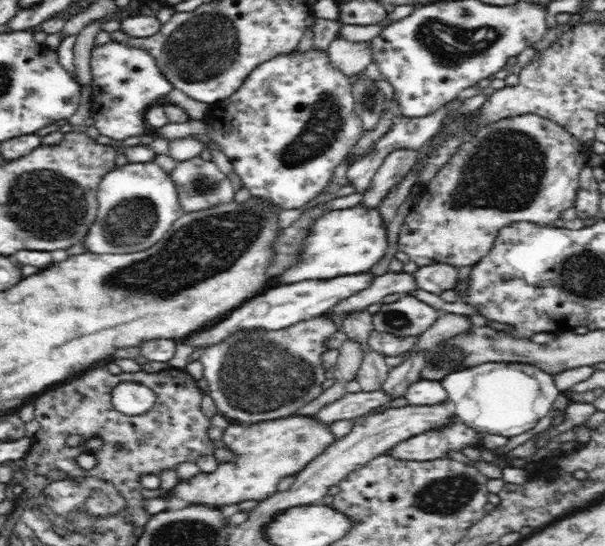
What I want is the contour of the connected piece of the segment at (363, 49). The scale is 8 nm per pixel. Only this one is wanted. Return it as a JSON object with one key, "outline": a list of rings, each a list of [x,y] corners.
{"outline":[[[344,39],[333,40],[326,54],[330,66],[337,71],[342,71],[349,78],[363,71],[372,59],[370,42],[350,42]]]}

